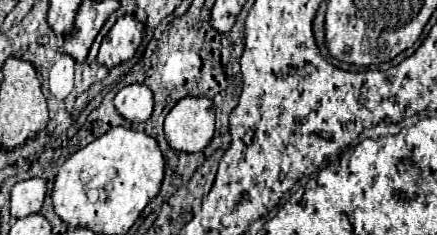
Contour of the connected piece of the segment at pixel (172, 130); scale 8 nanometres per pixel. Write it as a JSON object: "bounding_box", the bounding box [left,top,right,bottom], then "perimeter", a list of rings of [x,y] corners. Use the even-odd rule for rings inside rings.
{"bounding_box":[165,97,215,153],"perimeter":[[[205,97],[181,99],[165,117],[165,139],[175,151],[197,153],[215,133],[215,105]]]}

